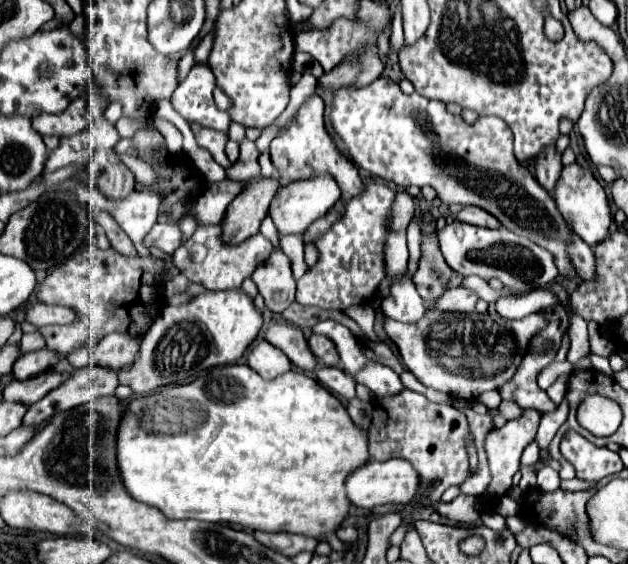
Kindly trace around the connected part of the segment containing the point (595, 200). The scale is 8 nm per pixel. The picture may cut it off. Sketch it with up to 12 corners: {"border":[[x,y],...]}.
{"border":[[579,164],[563,168],[555,202],[587,244],[609,236],[603,186]]}

